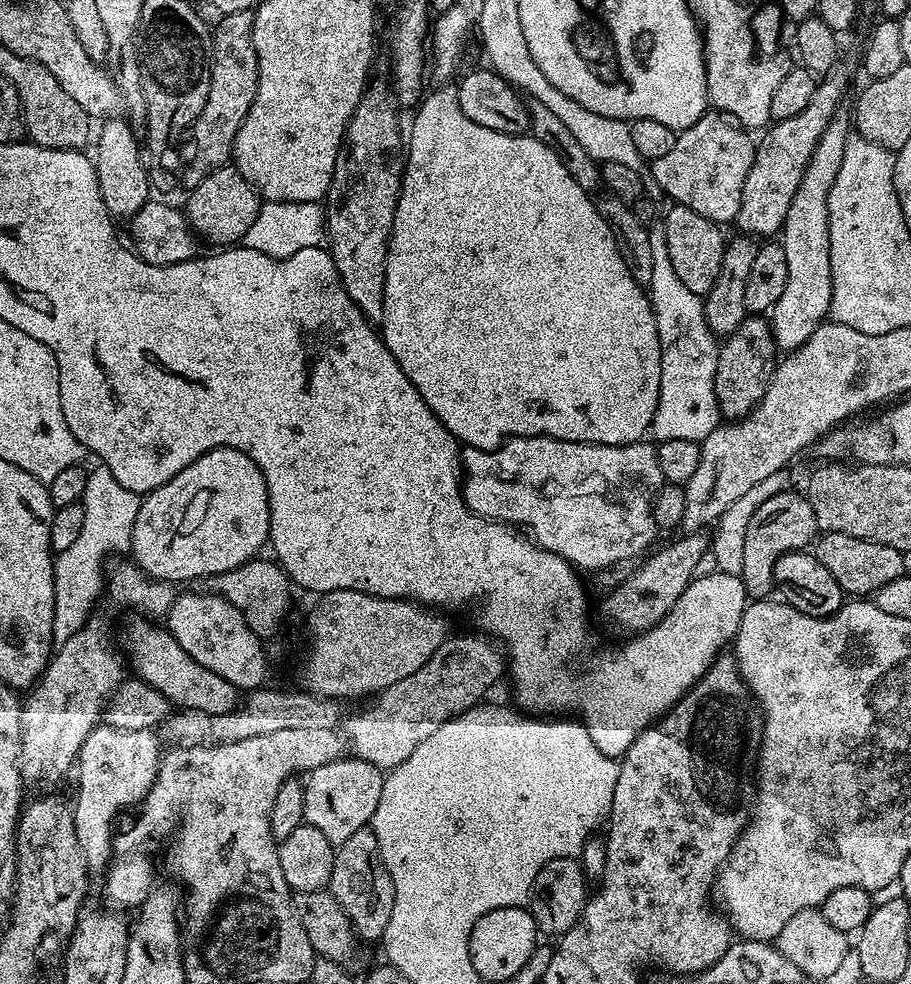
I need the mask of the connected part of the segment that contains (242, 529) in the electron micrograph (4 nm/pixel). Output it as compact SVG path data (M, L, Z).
M215 448L190 462L186 470L174 474L170 482L158 486L141 499L138 518L134 518L130 556L136 567L153 580L179 586L203 576L215 578L242 566L247 560L257 559L261 555L260 547L269 543L269 530L268 487L262 470L238 450Z

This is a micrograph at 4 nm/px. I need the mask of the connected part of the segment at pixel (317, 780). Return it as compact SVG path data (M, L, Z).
M345 758L335 760L329 764L318 766L314 771L307 773L303 781L306 810L304 819L322 834L333 846L339 846L358 834L358 830L369 827L372 823L374 810L378 810L378 798L382 798L382 782L385 773L375 768L370 762Z

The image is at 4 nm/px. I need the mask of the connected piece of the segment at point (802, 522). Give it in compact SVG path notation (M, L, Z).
M787 490L767 499L758 510L755 510L747 526L739 577L752 600L763 600L773 595L774 566L778 558L782 558L782 554L803 552L817 539L814 506L810 506L807 495L803 491L794 491Z

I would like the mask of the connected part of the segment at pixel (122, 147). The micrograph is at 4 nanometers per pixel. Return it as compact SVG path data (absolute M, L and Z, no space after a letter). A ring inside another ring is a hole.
M108 118L103 121L100 133L95 133L96 152L94 163L98 174L98 186L102 190L102 202L106 202L106 210L113 218L131 218L150 198L148 183L148 165L142 144L136 141L133 125L127 119Z

